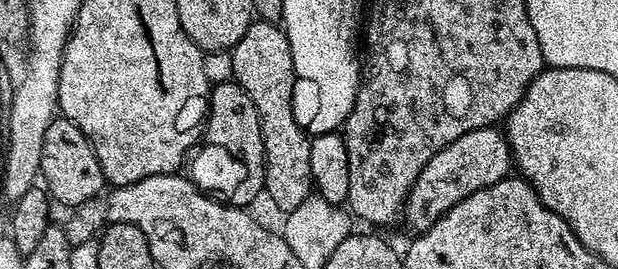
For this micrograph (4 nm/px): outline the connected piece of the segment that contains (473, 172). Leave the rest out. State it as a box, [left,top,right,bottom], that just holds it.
[403,126,513,235]

